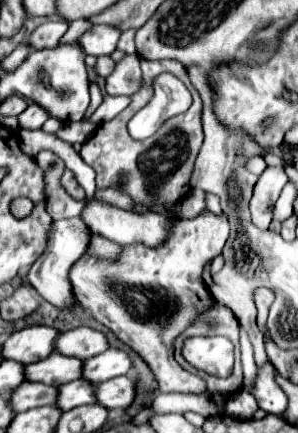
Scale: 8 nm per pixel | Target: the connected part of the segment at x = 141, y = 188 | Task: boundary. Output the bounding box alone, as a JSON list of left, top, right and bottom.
[81,60,203,208]

